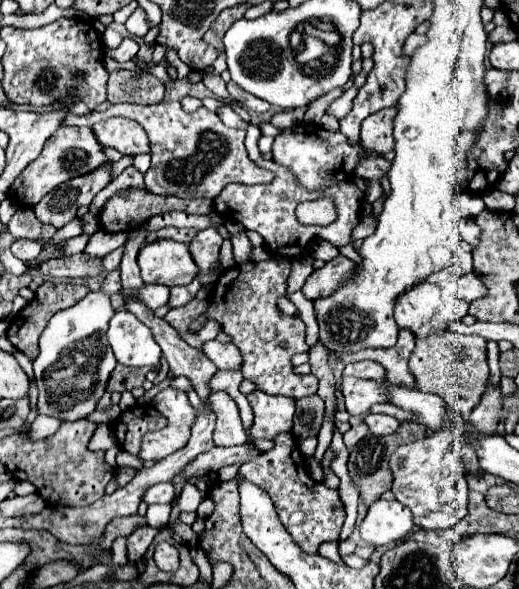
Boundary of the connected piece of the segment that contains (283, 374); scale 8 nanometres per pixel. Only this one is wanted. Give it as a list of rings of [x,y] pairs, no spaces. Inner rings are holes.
[[[276,260],[246,262],[224,270],[210,296],[212,308],[208,316],[218,320],[222,330],[232,336],[232,344],[238,346],[243,358],[244,379],[254,382],[262,392],[298,400],[316,394],[318,378],[314,374],[294,374],[292,356],[308,352],[310,346],[306,344],[306,324],[302,318],[286,316],[278,310],[278,298],[286,296],[288,274],[290,264],[280,264]]]

